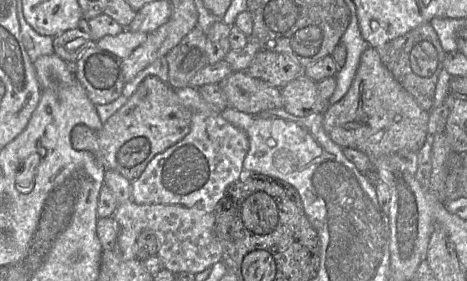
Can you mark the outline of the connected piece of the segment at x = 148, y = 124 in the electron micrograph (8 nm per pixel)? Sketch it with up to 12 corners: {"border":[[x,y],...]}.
{"border":[[145,78],[102,129],[73,127],[75,150],[138,179],[183,139],[191,112]]}

